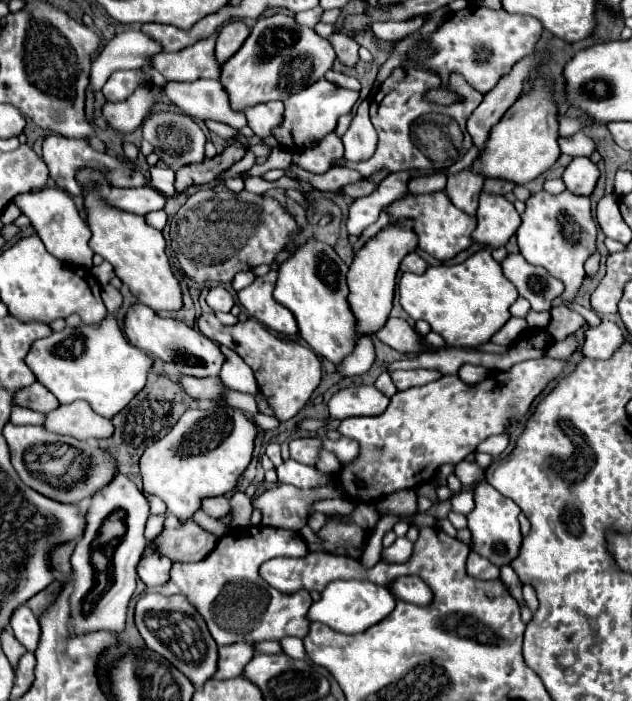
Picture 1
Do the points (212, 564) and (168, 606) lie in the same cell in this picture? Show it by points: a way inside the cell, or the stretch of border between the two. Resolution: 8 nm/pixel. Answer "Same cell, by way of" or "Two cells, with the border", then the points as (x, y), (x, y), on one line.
Two cells, with the border (143, 594), (184, 595), (187, 601), (194, 605), (195, 609), (203, 616), (207, 629), (218, 646)

